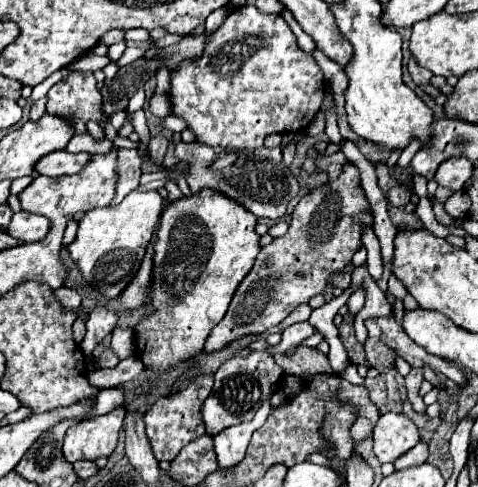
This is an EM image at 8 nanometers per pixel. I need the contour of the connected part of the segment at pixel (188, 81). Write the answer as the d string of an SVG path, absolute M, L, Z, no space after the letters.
M255 5L233 9L217 31L207 33L203 55L177 65L171 73L169 87L173 113L185 119L187 127L195 133L197 143L225 149L259 149L271 133L285 135L305 131L325 97L323 73L311 53L305 53L297 45L297 37L281 15L261 13Z

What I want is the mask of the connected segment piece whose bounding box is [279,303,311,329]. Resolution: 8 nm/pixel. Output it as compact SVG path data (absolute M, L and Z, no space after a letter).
M303 303L303 305L299 305L295 311L291 311L291 315L289 315L283 323L279 323L279 329L287 329L287 327L293 325L293 323L307 321L309 315L311 315L311 307L309 307L309 303Z

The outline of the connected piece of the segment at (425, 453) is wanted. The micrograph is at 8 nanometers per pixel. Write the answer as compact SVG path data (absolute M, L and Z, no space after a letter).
M421 439L415 449L407 451L405 455L401 455L401 457L395 461L395 469L405 469L405 467L421 465L421 463L427 461L427 457L429 457L429 443Z

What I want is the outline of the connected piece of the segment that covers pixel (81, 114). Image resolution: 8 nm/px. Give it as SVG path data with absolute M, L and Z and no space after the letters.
M91 71L75 73L59 83L55 83L47 93L49 115L61 117L71 123L75 135L87 133L89 121L107 121L103 113L101 93Z

